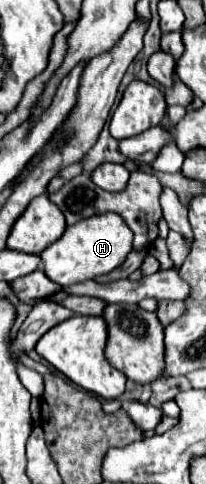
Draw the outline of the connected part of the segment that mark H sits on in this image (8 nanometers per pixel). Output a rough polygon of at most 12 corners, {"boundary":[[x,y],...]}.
{"boundary":[[117,213],[67,227],[41,253],[61,287],[95,279],[129,255]]}

